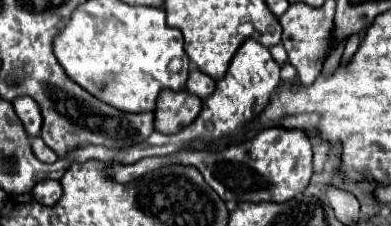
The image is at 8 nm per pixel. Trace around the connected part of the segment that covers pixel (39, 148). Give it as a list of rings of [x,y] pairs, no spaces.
[[[35,137],[35,139],[31,141],[31,147],[33,147],[33,153],[35,153],[35,157],[37,157],[39,161],[43,161],[43,163],[53,163],[53,161],[57,161],[57,155],[43,143],[41,137]]]

